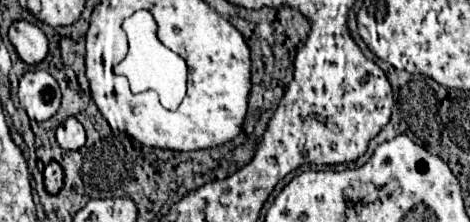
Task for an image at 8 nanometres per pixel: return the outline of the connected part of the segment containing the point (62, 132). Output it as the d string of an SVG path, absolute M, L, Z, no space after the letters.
M67 118L57 126L57 142L63 150L79 150L85 144L85 130L75 118Z

